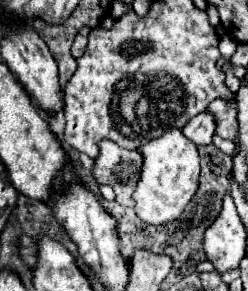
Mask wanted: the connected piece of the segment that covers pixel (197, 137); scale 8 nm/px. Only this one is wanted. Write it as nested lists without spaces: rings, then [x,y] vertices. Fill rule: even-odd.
[[[202,112],[198,116],[194,116],[184,128],[182,128],[182,134],[194,142],[196,146],[208,146],[212,142],[212,136],[214,136],[214,130],[216,130],[216,124],[214,124],[214,118],[210,112]]]

